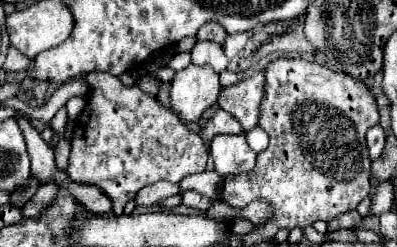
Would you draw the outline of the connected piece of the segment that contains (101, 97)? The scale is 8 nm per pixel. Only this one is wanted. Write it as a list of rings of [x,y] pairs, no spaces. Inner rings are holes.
[[[91,72],[85,76],[89,82],[89,100],[83,110],[83,114],[73,124],[73,142],[71,142],[71,158],[67,176],[73,182],[79,184],[93,184],[101,188],[111,200],[113,200],[113,212],[121,214],[123,206],[135,198],[135,194],[149,184],[155,184],[159,180],[169,182],[181,182],[181,178],[189,174],[197,174],[205,170],[207,164],[207,150],[205,140],[211,142],[211,138],[217,134],[239,134],[243,133],[241,124],[223,109],[219,109],[210,119],[201,134],[195,134],[185,128],[185,124],[167,108],[163,106],[157,96],[151,96],[143,92],[137,86],[123,86],[117,76],[109,76],[107,72]]]

